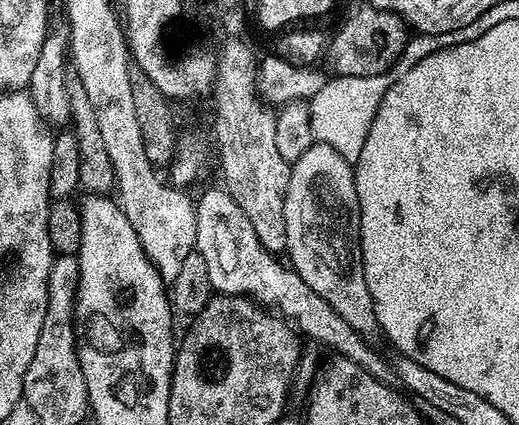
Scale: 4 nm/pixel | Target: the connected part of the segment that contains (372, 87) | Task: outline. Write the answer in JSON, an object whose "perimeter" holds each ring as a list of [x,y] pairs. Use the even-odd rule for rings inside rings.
{"perimeter":[[[388,74],[379,76],[333,75],[328,78],[325,85],[322,86],[322,90],[318,90],[318,94],[314,94],[311,100],[308,101],[310,130],[312,131],[313,141],[338,150],[338,154],[342,154],[342,158],[346,158],[349,162],[356,161],[358,154],[362,154],[362,146],[366,146],[366,134],[370,134],[370,126],[374,122],[374,114],[378,112],[378,106],[382,102],[386,90],[391,86],[392,81],[393,77]]]}

